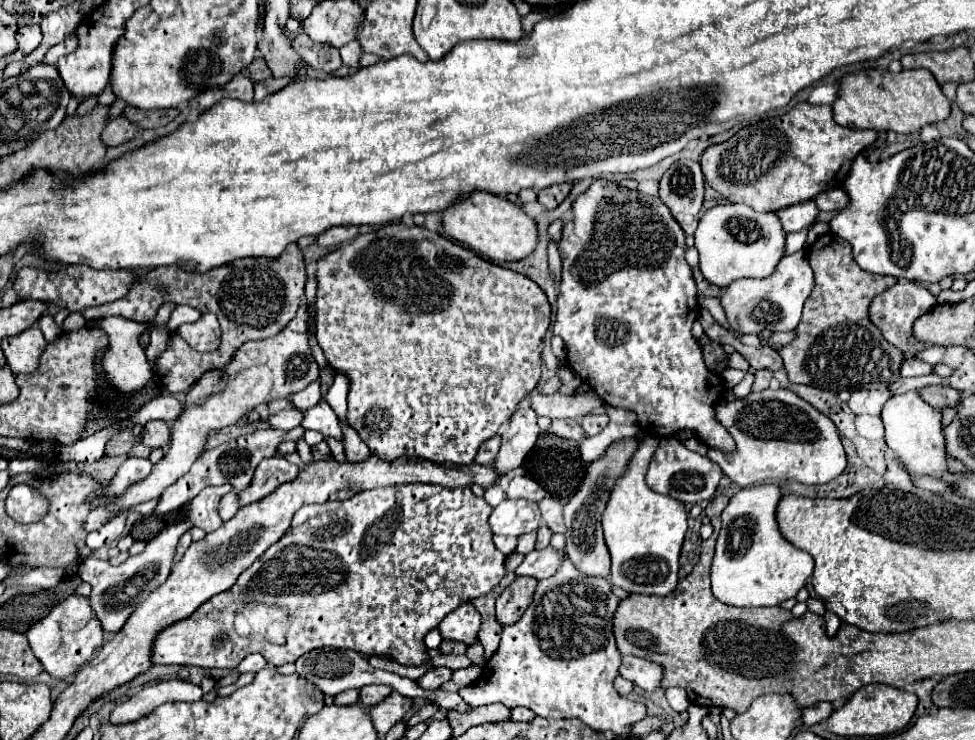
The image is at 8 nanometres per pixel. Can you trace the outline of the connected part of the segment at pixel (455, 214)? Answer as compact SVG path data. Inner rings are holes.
M476 191L466 201L456 203L454 207L444 211L442 229L446 237L458 241L464 247L478 251L480 255L492 261L520 261L528 257L538 243L538 227L532 217L528 217L522 207L510 203L504 197L496 197L492 193Z

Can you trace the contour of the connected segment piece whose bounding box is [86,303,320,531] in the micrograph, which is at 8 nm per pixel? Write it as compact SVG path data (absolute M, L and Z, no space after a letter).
M302 303L300 311L288 323L288 327L284 327L284 331L264 341L244 343L228 367L212 369L206 375L202 375L202 379L196 381L194 389L188 393L184 401L184 413L174 423L172 445L164 455L164 459L154 465L152 473L144 481L134 483L126 493L122 493L108 507L94 509L86 519L86 531L98 531L104 523L112 519L112 515L120 513L122 507L124 509L136 507L144 501L160 497L168 485L172 485L178 477L182 477L192 467L192 463L204 451L206 437L212 431L238 423L242 415L246 415L260 403L270 403L282 397L290 397L292 393L302 391L312 381L316 381L320 375L320 369L318 369L318 363L314 361L314 355L308 343L310 321L312 321L312 311L308 309L306 303Z

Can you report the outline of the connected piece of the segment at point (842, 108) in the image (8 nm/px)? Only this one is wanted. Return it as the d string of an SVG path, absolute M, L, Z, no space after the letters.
M866 69L846 75L840 81L840 93L832 109L836 123L842 127L916 133L924 125L944 121L950 115L950 101L928 69L910 69L900 73Z

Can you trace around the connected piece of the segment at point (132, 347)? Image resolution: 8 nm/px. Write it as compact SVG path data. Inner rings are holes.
M106 317L100 321L100 329L110 337L110 345L108 345L104 359L102 359L106 381L120 393L138 391L152 379L152 367L144 355L144 349L138 343L140 333L144 333L148 329L144 325L146 323L136 323L136 321L124 319L124 317Z

